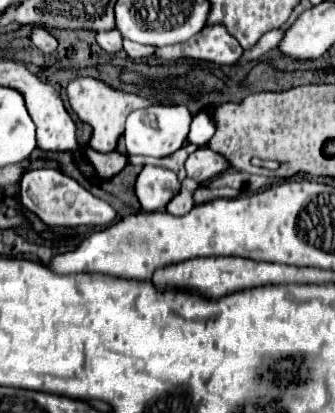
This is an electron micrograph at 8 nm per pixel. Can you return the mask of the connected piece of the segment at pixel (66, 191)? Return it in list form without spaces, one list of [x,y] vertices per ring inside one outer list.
[[[52,168],[28,170],[20,180],[20,188],[22,188],[24,208],[36,214],[48,226],[66,226],[66,228],[108,226],[116,220],[116,210],[110,204],[92,196],[84,186],[80,186],[74,178],[66,176],[60,170]]]

